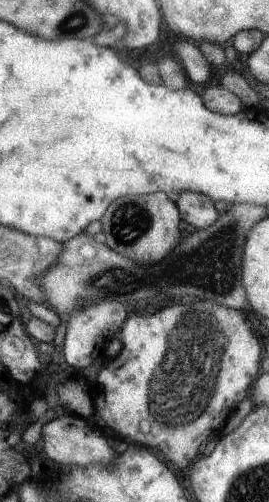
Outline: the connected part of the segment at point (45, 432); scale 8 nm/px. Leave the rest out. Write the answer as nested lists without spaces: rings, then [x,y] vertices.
[[[66,412],[61,417],[49,420],[41,426],[39,448],[47,457],[59,465],[77,465],[77,467],[87,467],[91,463],[99,467],[107,467],[115,461],[117,454],[107,445],[103,439],[103,433],[97,429],[91,429],[87,421],[78,413]]]

